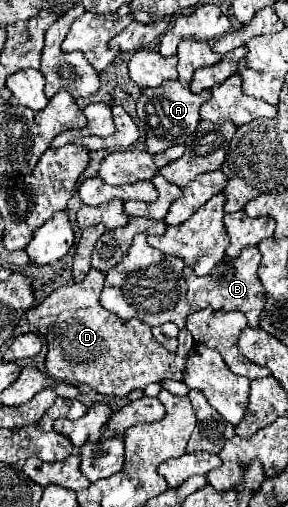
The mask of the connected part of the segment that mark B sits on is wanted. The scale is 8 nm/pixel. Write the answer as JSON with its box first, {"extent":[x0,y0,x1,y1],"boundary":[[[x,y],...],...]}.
{"extent":[183,245,265,327],"boundary":[[[257,245],[245,247],[241,257],[229,259],[225,257],[211,269],[211,273],[199,277],[191,267],[185,267],[183,275],[187,281],[187,301],[191,305],[191,313],[203,309],[203,307],[213,307],[217,311],[241,311],[249,319],[249,327],[259,327],[259,313],[265,307],[265,289],[257,277],[257,267],[261,263],[261,251]]]}

